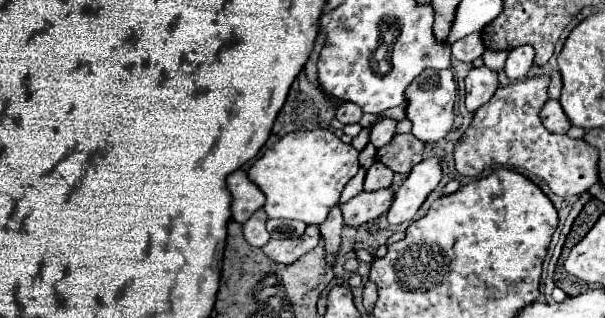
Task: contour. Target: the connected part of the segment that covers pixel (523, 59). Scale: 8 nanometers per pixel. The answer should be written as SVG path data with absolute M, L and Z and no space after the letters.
M520 45L518 49L514 49L514 51L508 53L504 71L506 71L508 79L518 81L518 79L524 79L528 75L532 63L534 63L534 47Z

